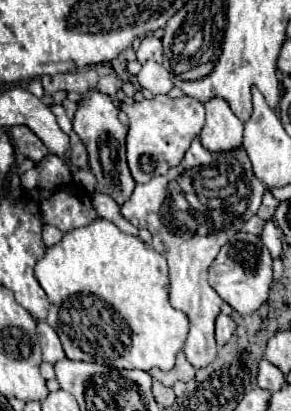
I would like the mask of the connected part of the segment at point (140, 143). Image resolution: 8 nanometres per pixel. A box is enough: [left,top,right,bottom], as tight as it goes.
[123,96,205,184]

